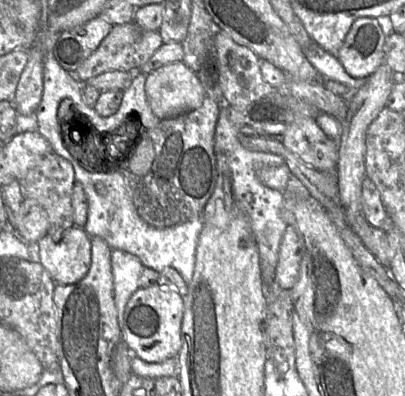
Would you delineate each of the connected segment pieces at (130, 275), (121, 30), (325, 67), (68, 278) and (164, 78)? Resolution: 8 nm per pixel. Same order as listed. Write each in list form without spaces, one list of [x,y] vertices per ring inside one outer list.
[[[113,249],[111,252],[111,266],[114,279],[114,301],[122,333],[127,302],[133,293],[140,289],[139,278],[145,266],[137,256],[119,249]]]
[[[134,21],[114,25],[98,48],[70,75],[80,82],[86,82],[87,79],[107,71],[136,71],[153,56],[162,44],[163,40],[159,30],[143,29]]]
[[[315,41],[304,48],[304,54],[323,79],[343,83],[354,90],[358,90],[367,80],[367,78],[354,78],[350,76],[337,56],[325,51]]]
[[[75,225],[61,235],[47,233],[36,244],[38,263],[47,270],[55,284],[75,284],[90,269],[91,238],[82,227]]]
[[[183,60],[150,72],[145,90],[153,113],[160,120],[199,108],[207,96],[197,74]]]

